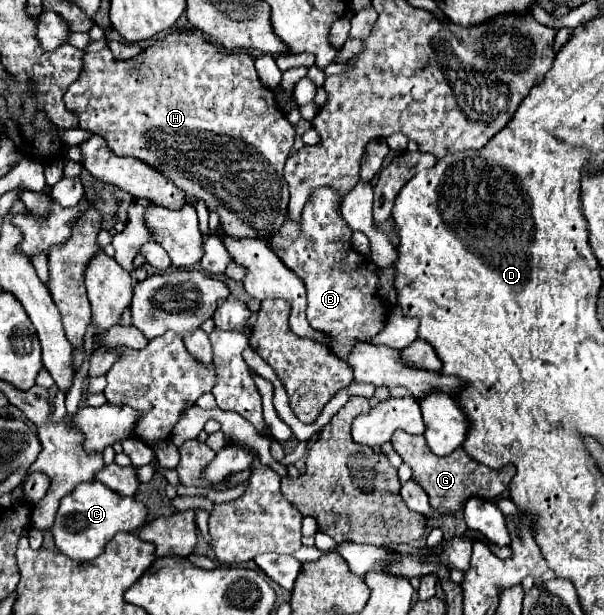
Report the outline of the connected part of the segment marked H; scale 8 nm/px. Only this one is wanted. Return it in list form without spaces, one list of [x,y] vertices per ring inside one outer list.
[[[179,32],[167,34],[163,40],[157,40],[153,46],[145,48],[141,54],[137,54],[135,58],[129,58],[129,60],[117,60],[117,58],[113,58],[109,48],[103,48],[99,52],[89,52],[83,56],[81,74],[65,92],[65,106],[69,112],[73,112],[77,116],[79,128],[83,128],[91,134],[103,136],[111,152],[115,152],[117,156],[133,156],[133,158],[145,162],[153,170],[161,172],[167,180],[171,180],[179,190],[183,190],[189,200],[193,200],[193,202],[203,200],[207,210],[219,214],[219,226],[231,238],[261,238],[267,242],[283,226],[285,214],[287,214],[287,204],[289,204],[289,186],[283,178],[283,166],[285,166],[289,152],[293,148],[295,128],[287,122],[281,106],[277,104],[275,92],[265,88],[259,82],[259,76],[255,72],[255,56],[253,54],[221,52],[217,46],[213,46],[211,42],[207,42],[195,34],[179,34]]]

